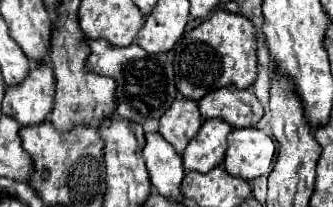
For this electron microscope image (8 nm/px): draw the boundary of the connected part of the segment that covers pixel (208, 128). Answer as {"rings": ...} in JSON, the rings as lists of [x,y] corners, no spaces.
{"rings":[[[204,120],[200,132],[196,138],[190,140],[188,148],[182,154],[184,170],[196,170],[196,172],[210,172],[212,168],[220,166],[224,162],[224,148],[226,136],[230,132],[230,124],[224,120]]]}

